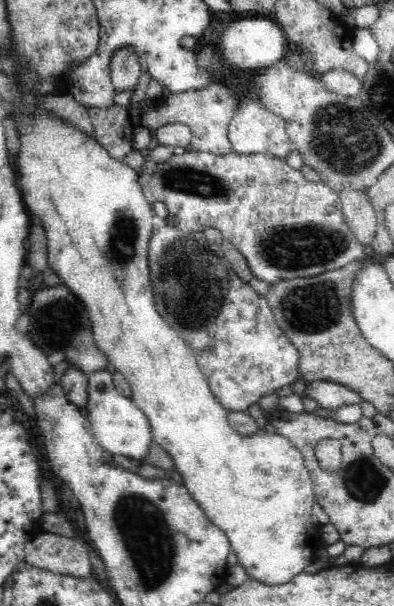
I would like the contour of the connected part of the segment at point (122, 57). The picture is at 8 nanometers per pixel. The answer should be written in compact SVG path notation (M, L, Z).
M119 48L119 52L115 52L111 58L111 80L115 90L119 94L135 90L141 76L143 72L137 52L133 48Z

